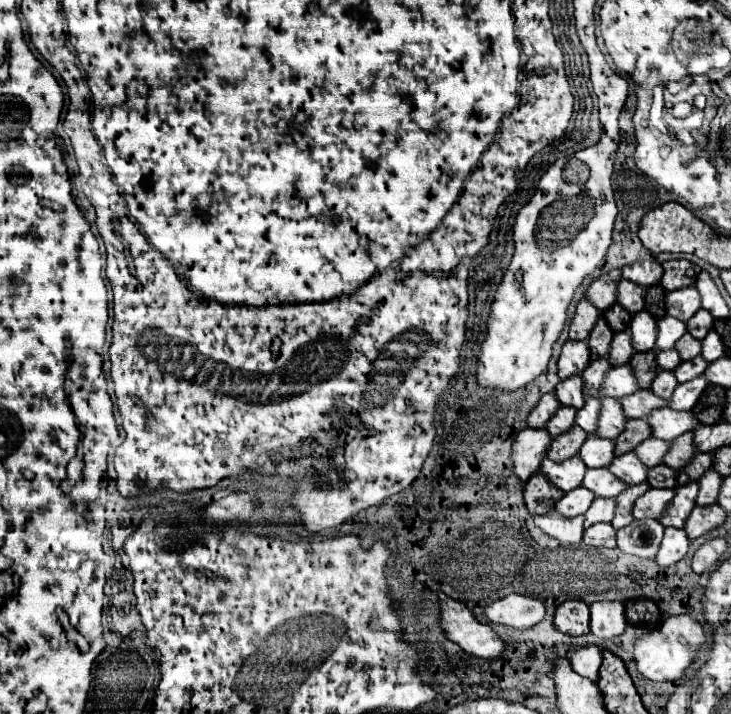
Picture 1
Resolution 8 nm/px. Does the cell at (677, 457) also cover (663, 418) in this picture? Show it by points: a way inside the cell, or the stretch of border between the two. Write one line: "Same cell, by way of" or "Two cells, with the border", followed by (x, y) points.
Two cells, with the border (671, 442), (674, 439), (680, 437), (680, 435), (684, 435), (685, 432), (694, 432)

